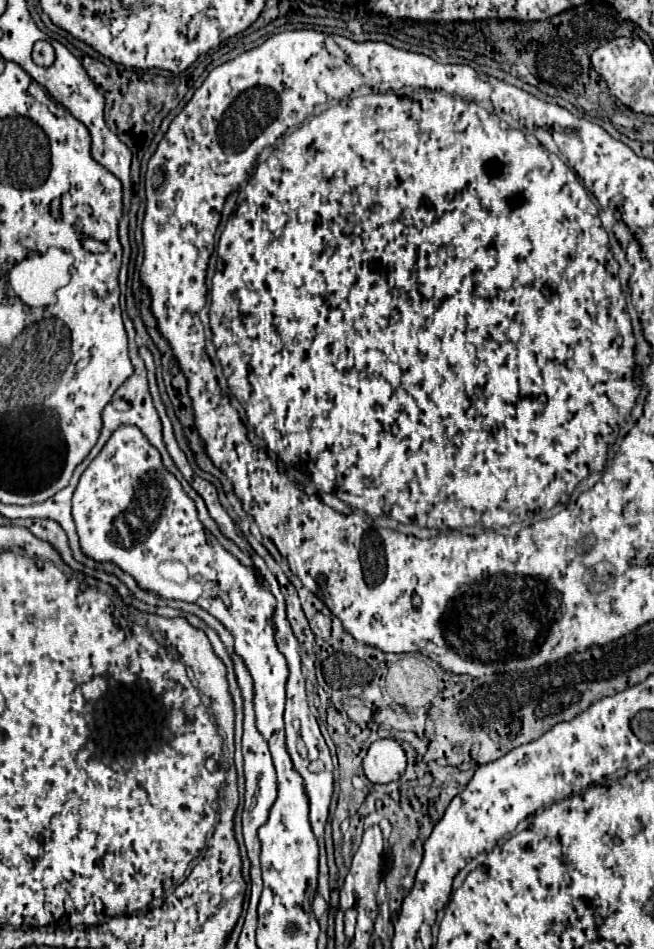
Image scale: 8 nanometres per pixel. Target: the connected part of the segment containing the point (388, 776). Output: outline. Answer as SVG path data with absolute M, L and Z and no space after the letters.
M376 740L364 758L364 774L374 784L398 780L406 770L406 754L396 740Z

